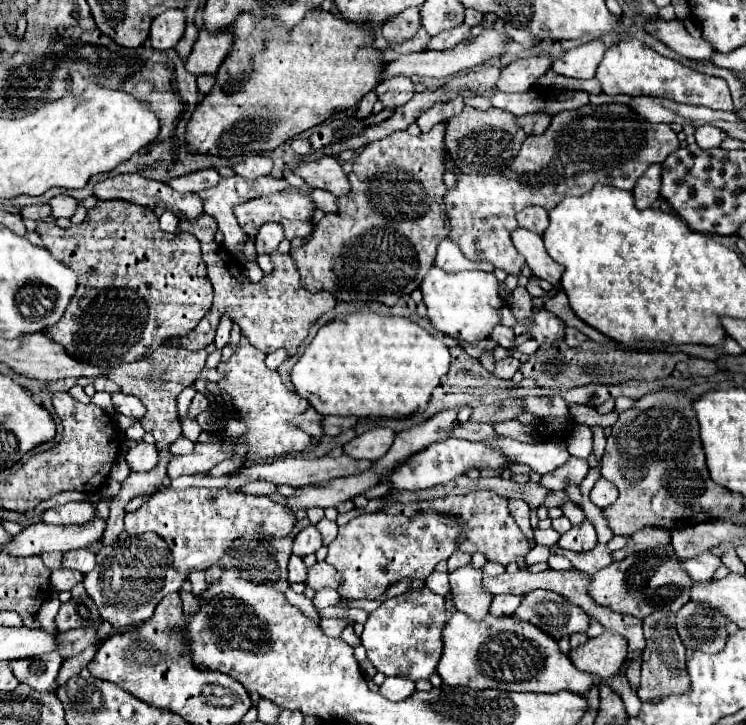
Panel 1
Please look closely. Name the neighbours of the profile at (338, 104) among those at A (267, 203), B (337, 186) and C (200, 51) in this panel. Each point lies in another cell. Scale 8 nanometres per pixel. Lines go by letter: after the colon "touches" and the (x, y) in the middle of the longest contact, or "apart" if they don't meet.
A: apart
B: apart
C: touches (229, 52)

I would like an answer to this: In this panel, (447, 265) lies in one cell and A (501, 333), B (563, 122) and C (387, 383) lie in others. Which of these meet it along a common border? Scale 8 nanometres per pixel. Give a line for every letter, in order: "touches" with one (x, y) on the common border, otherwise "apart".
A: apart
B: touches (461, 251)
C: apart

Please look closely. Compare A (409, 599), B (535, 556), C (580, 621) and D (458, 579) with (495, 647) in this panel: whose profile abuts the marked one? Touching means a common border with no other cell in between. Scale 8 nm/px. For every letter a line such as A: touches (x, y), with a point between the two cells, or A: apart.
A: touches (443, 644)
B: apart
C: touches (535, 627)
D: touches (471, 617)

